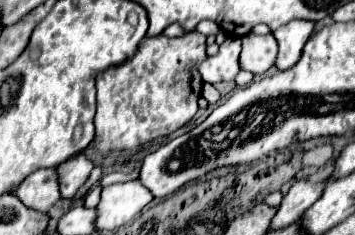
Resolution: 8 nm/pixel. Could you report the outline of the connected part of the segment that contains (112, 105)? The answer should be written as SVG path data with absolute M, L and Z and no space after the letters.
M190 33L186 37L146 37L138 43L138 51L122 65L104 69L96 75L96 149L108 153L112 149L136 149L158 137L166 137L188 123L198 111L198 97L202 93L202 79L198 73L200 63L206 59L206 37Z

